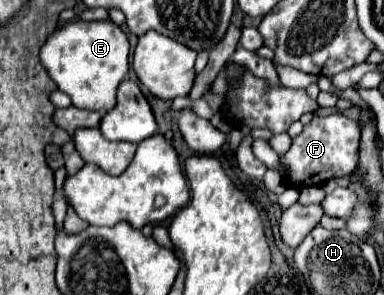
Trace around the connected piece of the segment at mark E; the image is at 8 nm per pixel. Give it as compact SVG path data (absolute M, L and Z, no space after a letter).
M76 19L56 29L40 49L40 63L56 87L72 99L74 107L106 113L114 109L116 89L128 75L128 37L112 21Z

